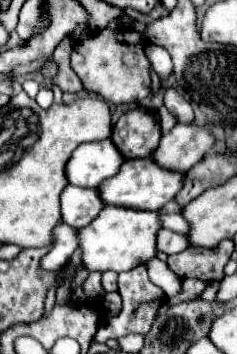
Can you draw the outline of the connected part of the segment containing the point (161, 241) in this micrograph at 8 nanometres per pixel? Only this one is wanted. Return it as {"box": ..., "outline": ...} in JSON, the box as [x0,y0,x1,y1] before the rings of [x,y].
{"box":[157,229,191,255],"outline":[[[161,229],[157,235],[157,251],[163,251],[167,255],[175,255],[181,253],[183,249],[187,249],[191,243],[187,243],[187,235],[183,233],[175,233],[171,229]]]}

